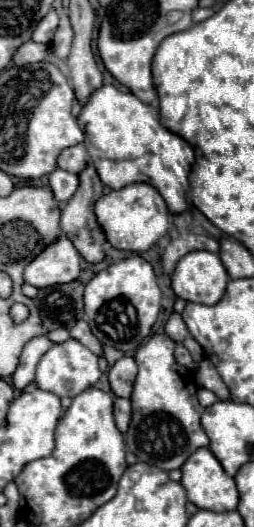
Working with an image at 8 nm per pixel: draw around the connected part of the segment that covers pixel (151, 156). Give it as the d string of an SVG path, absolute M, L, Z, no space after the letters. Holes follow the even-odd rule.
M102 84L88 96L88 102L78 114L78 124L84 130L84 146L92 164L106 186L118 190L132 182L148 182L164 196L170 212L178 214L186 208L184 196L194 164L194 150L184 138L160 124L158 110L152 104L144 104L132 92L122 92L114 84ZM110 158L130 160L110 162Z

